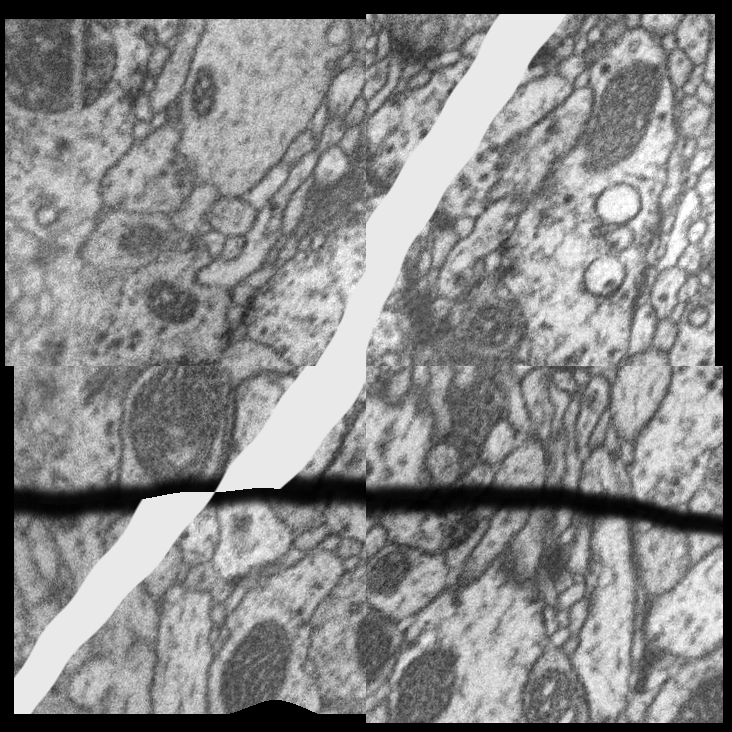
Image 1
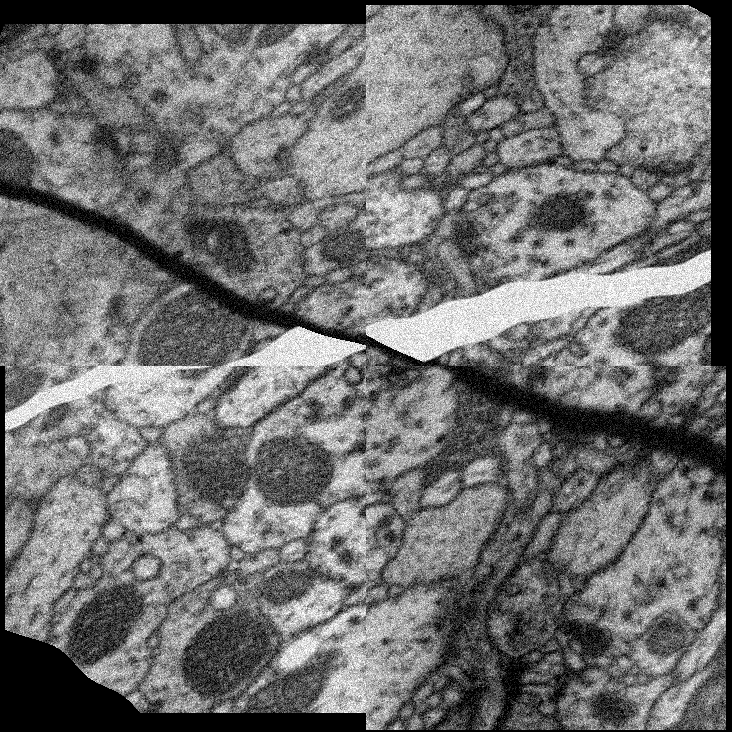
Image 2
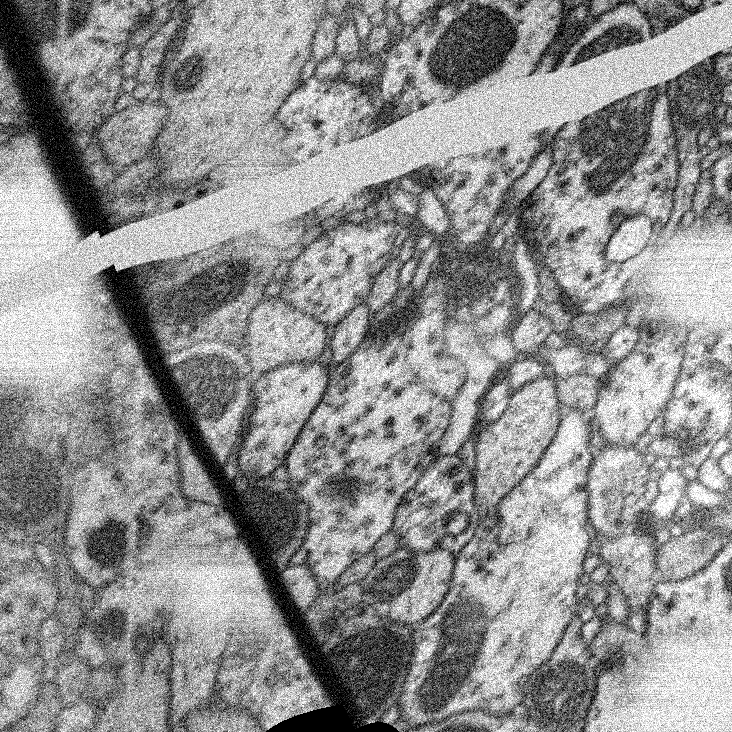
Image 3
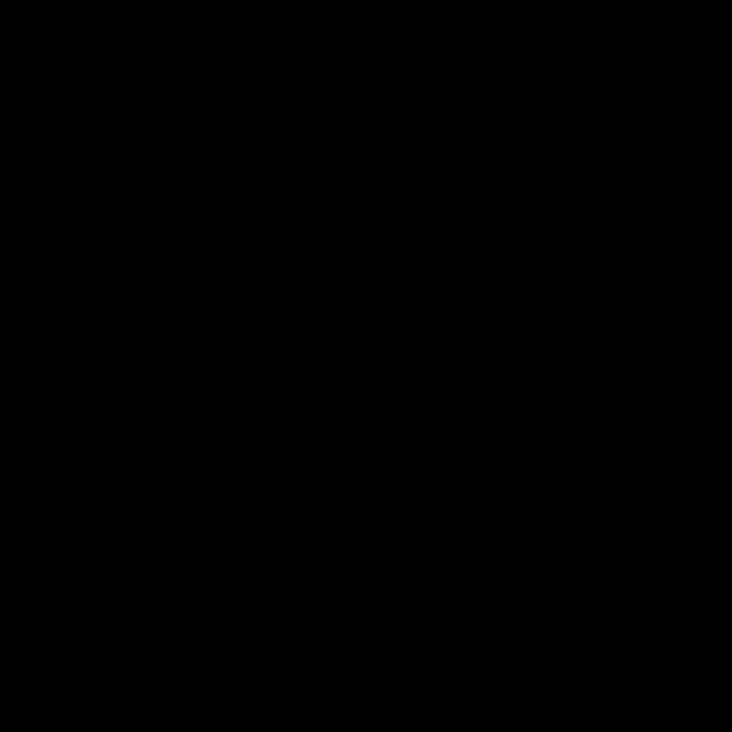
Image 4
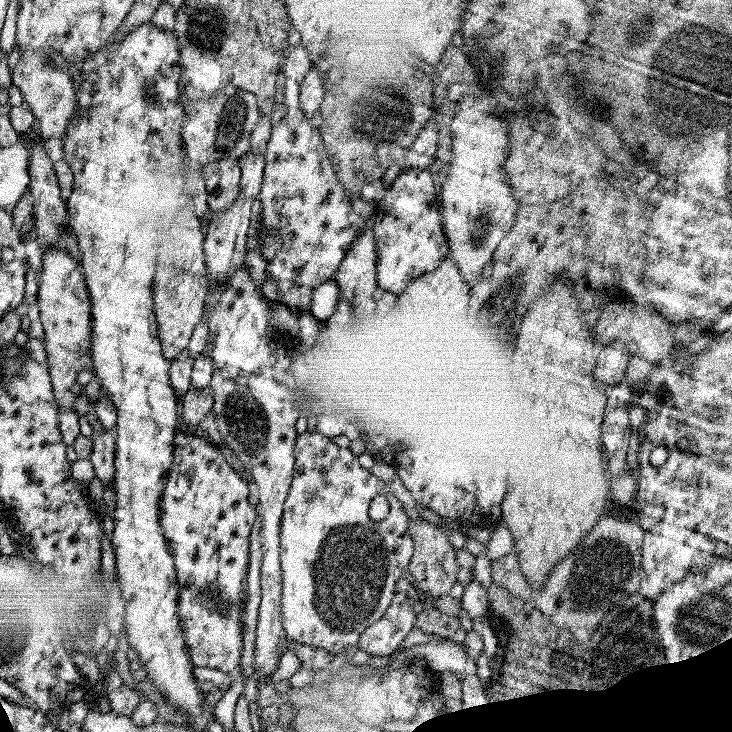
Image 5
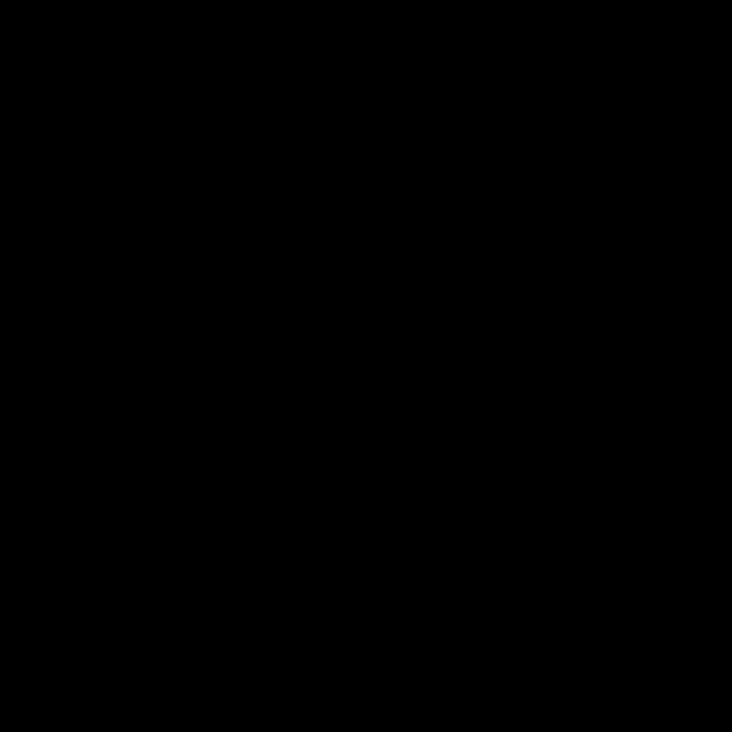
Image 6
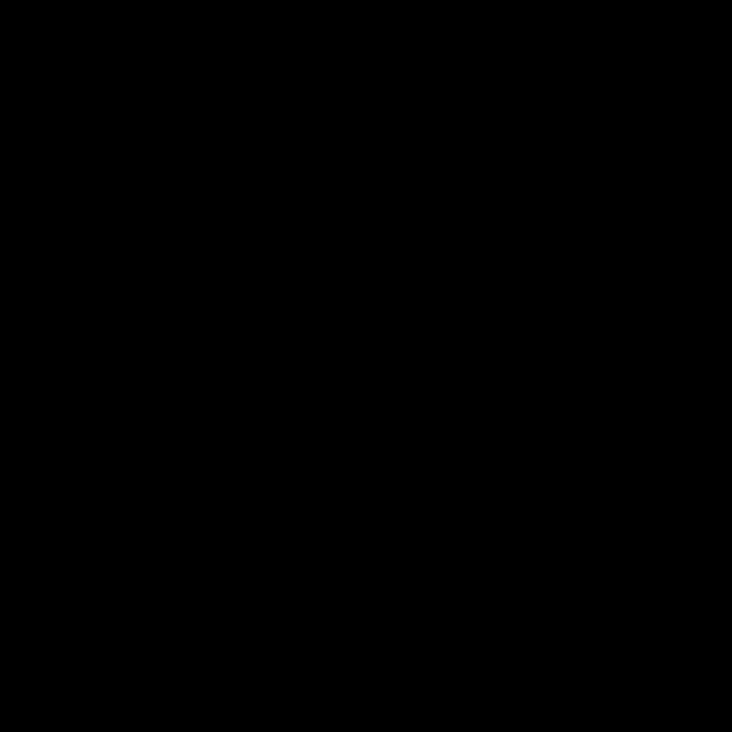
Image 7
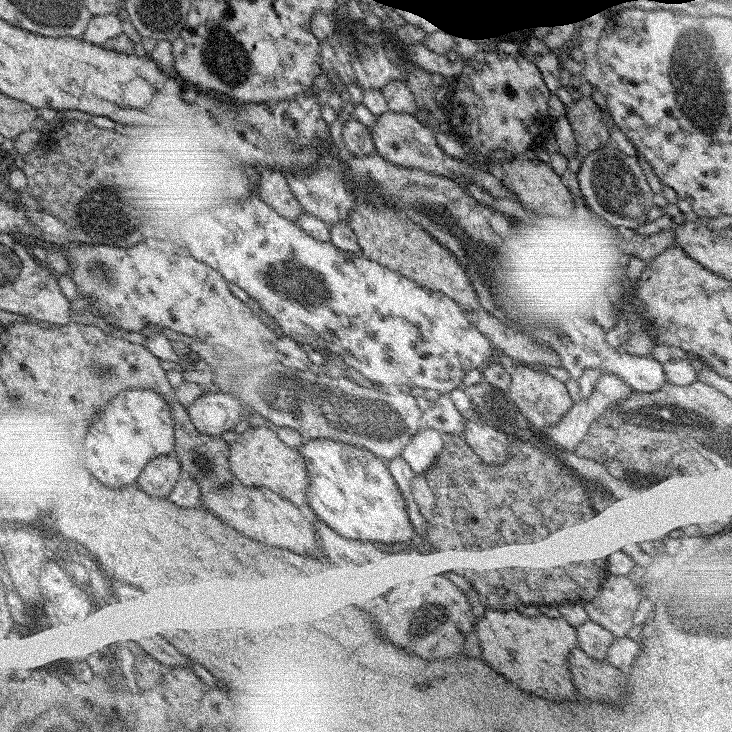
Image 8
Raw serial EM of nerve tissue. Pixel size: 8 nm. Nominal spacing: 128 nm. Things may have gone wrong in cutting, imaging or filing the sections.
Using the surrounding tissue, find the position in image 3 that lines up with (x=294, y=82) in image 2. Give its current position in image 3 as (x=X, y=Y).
(x=129, y=59)

